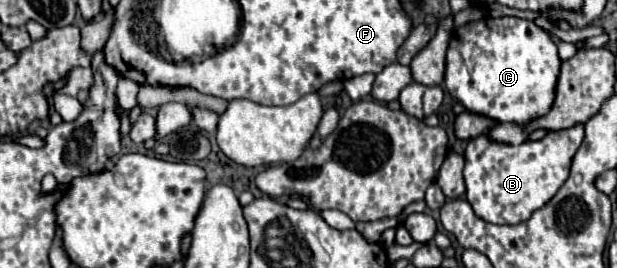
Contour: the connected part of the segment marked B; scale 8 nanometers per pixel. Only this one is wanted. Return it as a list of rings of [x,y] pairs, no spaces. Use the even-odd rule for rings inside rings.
[[[578,122],[568,130],[548,130],[542,140],[526,140],[516,146],[492,142],[486,134],[468,140],[464,158],[466,200],[474,214],[492,224],[518,224],[542,208],[566,182],[570,164],[584,140],[584,124]]]

